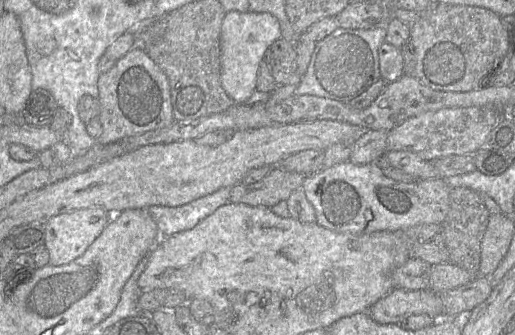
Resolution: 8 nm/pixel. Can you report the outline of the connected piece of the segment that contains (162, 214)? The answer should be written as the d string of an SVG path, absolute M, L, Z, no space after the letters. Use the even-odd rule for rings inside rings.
M223 187L177 207L148 207L147 212L158 226L159 240L161 240L161 237L169 237L194 228L219 207L230 203L231 189L232 187Z

